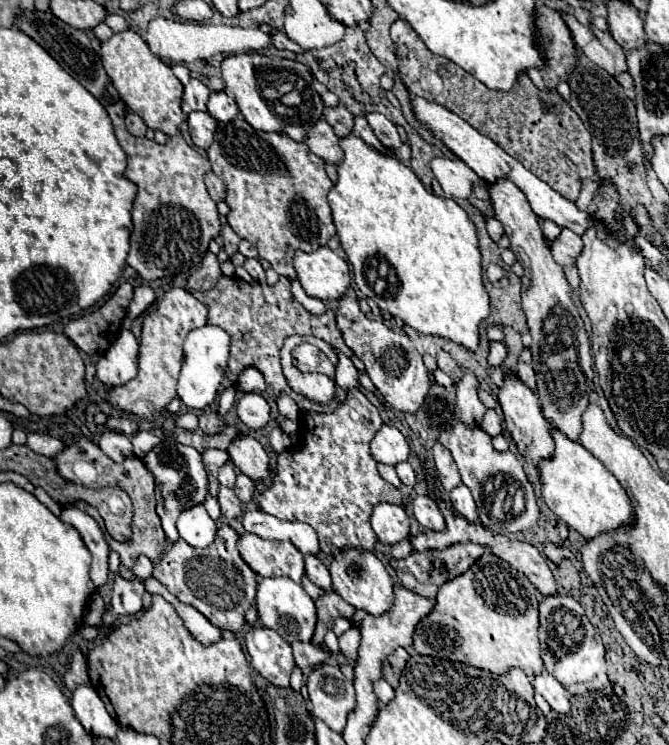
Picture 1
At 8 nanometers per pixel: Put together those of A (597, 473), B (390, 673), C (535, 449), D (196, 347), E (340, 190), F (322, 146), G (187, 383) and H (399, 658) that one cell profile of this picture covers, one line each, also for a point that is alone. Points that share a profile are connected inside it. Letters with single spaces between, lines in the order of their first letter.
A
B H
C
D G
E
F

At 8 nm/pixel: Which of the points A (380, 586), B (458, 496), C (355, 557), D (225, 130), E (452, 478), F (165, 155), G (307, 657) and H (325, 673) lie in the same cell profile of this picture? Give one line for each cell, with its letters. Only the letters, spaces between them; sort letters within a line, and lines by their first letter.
A C
B
D
E
F
G
H

